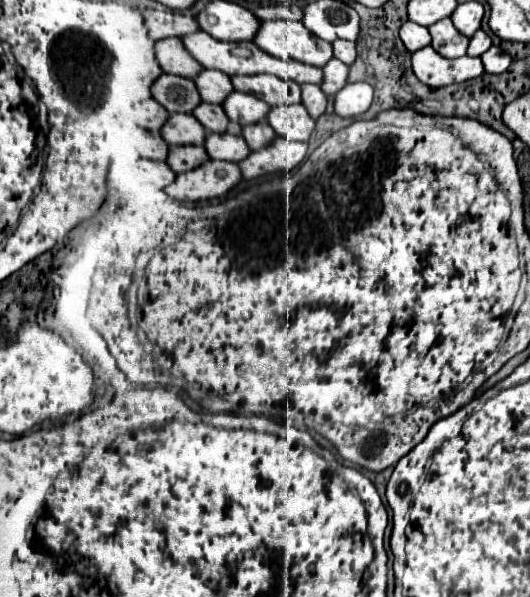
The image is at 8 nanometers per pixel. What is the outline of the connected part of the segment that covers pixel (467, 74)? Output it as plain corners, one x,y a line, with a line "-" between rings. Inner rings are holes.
431,46
413,52
415,76
431,88
441,88
453,82
467,82
485,72
481,58
461,56
455,60
443,58

